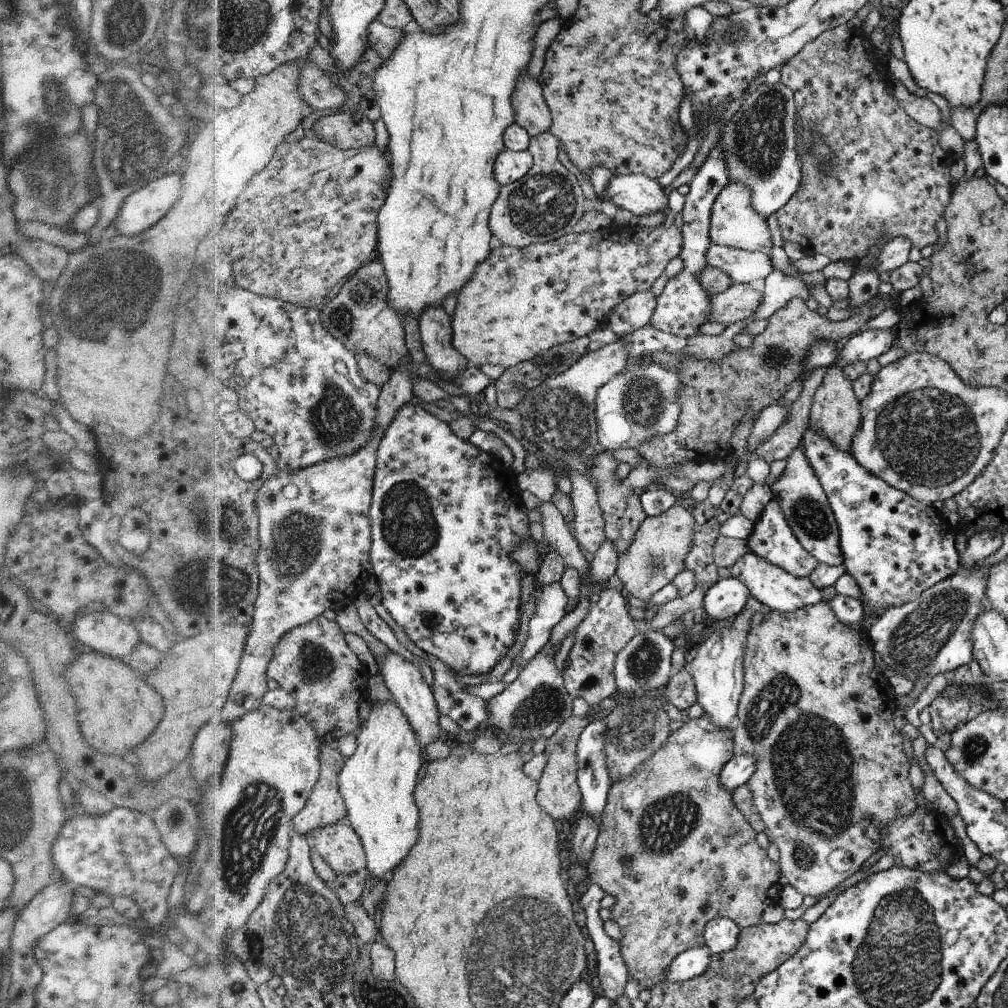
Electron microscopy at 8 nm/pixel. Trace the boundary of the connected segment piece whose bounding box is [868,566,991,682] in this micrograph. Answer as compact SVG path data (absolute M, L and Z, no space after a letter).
M982 566L982 568L978 568L978 570L974 570L974 572L966 572L966 574L962 574L962 572L958 571L952 577L946 578L944 581L941 581L935 586L930 586L930 589L924 590L922 594L920 594L920 598L916 598L914 602L910 602L904 604L900 607L888 608L888 610L882 612L880 614L880 619L874 626L872 625L868 629L870 630L870 638L873 639L874 650L881 654L884 663L892 670L894 674L901 674L905 676L910 681L915 682L918 678L926 678L926 677L935 677L936 675L942 673L947 675L949 678L954 670L958 667L969 665L973 660L973 642L970 640L970 636L973 634L974 622L976 622L976 618L980 616L980 612L984 610L985 601L987 598L985 596L986 586L988 583L988 570L990 570L991 566Z

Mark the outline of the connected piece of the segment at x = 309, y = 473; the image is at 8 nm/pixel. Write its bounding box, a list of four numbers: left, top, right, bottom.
[223,364,415,723]

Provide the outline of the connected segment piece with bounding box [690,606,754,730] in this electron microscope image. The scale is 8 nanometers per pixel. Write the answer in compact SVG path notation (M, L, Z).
M746 606L734 618L732 624L724 628L716 628L709 638L700 643L696 650L696 658L690 662L692 679L698 696L697 702L713 719L714 726L722 730L730 730L734 727L741 696L745 692L745 649L753 615L753 611Z

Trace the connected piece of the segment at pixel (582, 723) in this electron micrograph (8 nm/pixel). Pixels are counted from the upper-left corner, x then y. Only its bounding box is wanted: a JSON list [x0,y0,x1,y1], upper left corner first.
[537,714,590,820]

